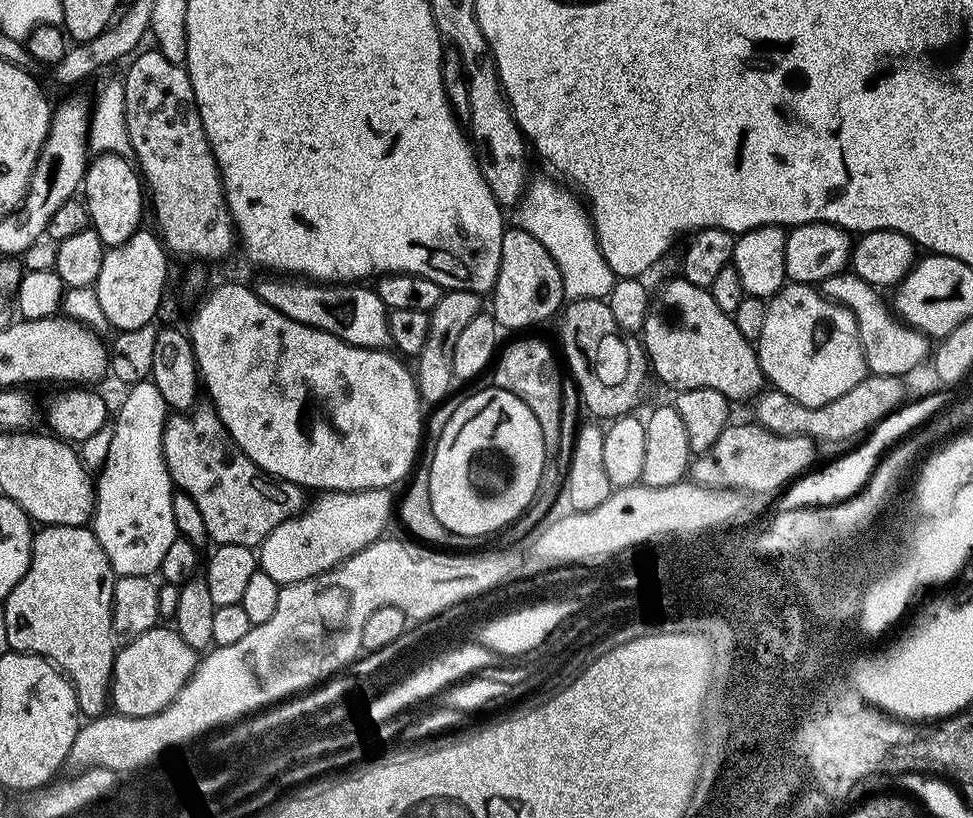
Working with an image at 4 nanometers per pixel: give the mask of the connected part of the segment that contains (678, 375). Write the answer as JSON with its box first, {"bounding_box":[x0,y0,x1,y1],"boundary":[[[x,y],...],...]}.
{"bounding_box":[642,278,765,402],"boundary":[[[677,278],[672,280],[656,296],[656,316],[649,314],[642,326],[644,332],[644,348],[648,351],[648,360],[656,371],[656,376],[672,388],[673,393],[686,390],[709,388],[718,390],[729,402],[748,400],[759,397],[765,391],[764,371],[760,369],[760,359],[756,357],[753,341],[742,338],[742,330],[722,310],[718,310],[718,302],[714,302],[711,291],[691,284],[689,280]]]}

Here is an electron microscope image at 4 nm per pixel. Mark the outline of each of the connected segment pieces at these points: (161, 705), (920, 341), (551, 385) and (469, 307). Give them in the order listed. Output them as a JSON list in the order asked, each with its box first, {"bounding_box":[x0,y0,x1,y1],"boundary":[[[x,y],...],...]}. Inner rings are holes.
[{"bounding_box":[110,626,198,716],"boundary":[[[157,626],[146,634],[131,637],[112,663],[110,704],[122,716],[153,716],[171,704],[184,688],[198,663],[197,649],[186,646],[175,627]],[[116,707],[116,708],[115,708]]]},{"bounding_box":[822,270,930,377],"boundary":[[[845,270],[834,274],[830,278],[826,278],[822,285],[824,297],[833,300],[835,304],[842,304],[845,308],[849,308],[854,314],[856,325],[858,326],[858,334],[860,335],[860,345],[864,351],[864,360],[868,364],[868,372],[874,376],[898,376],[907,377],[907,372],[912,372],[924,359],[930,356],[930,340],[924,333],[917,328],[910,327],[905,324],[895,311],[883,300],[881,293],[877,291],[873,285],[867,284],[862,278],[858,278],[856,273],[851,270]]]},{"bounding_box":[491,340,564,454],"boundary":[[[520,340],[503,352],[504,349],[495,361],[494,371],[491,373],[491,376],[493,375],[491,383],[495,387],[522,398],[522,402],[526,402],[526,406],[530,406],[530,410],[538,418],[538,426],[542,430],[545,453],[552,454],[552,452],[558,451],[560,443],[564,440],[564,420],[560,417],[564,412],[563,406],[560,405],[561,365],[559,363],[557,363],[558,365],[551,364],[548,361],[552,352],[540,340]]]},{"bounding_box":[414,289,482,402],"boundary":[[[451,289],[445,291],[438,306],[429,313],[428,334],[426,346],[420,351],[416,358],[414,375],[417,381],[417,388],[421,399],[425,402],[438,402],[448,392],[451,384],[454,384],[455,376],[453,374],[454,347],[458,342],[459,335],[471,319],[481,315],[482,302],[481,295],[477,292],[462,291],[460,289]]]}]

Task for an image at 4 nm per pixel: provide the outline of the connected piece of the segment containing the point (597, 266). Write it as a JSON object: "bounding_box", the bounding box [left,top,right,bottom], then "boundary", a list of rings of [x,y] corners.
{"bounding_box":[518,179,618,300],"boundary":[[[533,179],[524,189],[523,199],[518,204],[519,227],[534,234],[534,238],[538,238],[538,242],[542,242],[546,250],[550,250],[550,258],[554,258],[564,279],[565,297],[578,300],[605,299],[612,293],[612,289],[617,287],[618,277],[610,270],[600,252],[600,244],[596,241],[596,229],[592,226],[589,209],[585,201],[571,187],[555,179],[552,180]]]}

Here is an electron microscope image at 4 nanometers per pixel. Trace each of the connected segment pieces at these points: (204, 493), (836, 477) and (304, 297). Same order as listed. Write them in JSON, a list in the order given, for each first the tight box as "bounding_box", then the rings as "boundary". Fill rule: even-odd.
[{"bounding_box":[162,406,306,549],"boundary":[[[196,406],[187,414],[169,415],[164,425],[162,438],[164,461],[173,485],[185,492],[198,506],[198,514],[202,514],[204,525],[208,531],[208,540],[216,544],[233,544],[255,549],[264,543],[264,539],[290,517],[297,516],[306,507],[305,489],[299,484],[291,484],[289,480],[278,480],[261,470],[246,453],[234,442],[234,438],[220,421],[216,409],[211,406]]]},{"bounding_box":[779,392,946,510],"boundary":[[[932,392],[929,396],[924,396],[921,400],[905,403],[884,419],[876,423],[859,441],[860,444],[853,452],[848,452],[845,456],[840,456],[837,460],[829,462],[825,468],[817,467],[809,470],[803,476],[792,481],[779,493],[779,510],[798,510],[802,507],[826,507],[832,504],[840,504],[844,500],[852,498],[856,493],[867,485],[872,476],[872,472],[886,453],[900,444],[902,440],[911,436],[917,430],[923,429],[937,414],[944,412],[946,402],[940,392]],[[924,424],[924,427],[922,427]],[[817,471],[817,472],[816,472]]]},{"bounding_box":[254,274,390,350],"boundary":[[[268,274],[265,275],[265,280],[260,280],[257,284],[254,284],[254,291],[256,297],[260,299],[262,302],[266,302],[270,306],[274,306],[274,310],[278,310],[282,314],[286,314],[286,318],[294,318],[298,322],[302,322],[306,326],[310,326],[311,328],[321,328],[323,332],[329,332],[330,334],[334,334],[338,338],[342,338],[342,342],[346,342],[350,346],[358,346],[359,348],[378,348],[381,350],[387,349],[390,344],[390,337],[388,335],[388,318],[390,315],[390,310],[384,303],[382,302],[382,298],[380,297],[379,291],[375,287],[372,288],[364,288],[368,286],[361,286],[356,282],[305,282],[300,278],[285,278],[280,274]]]}]

